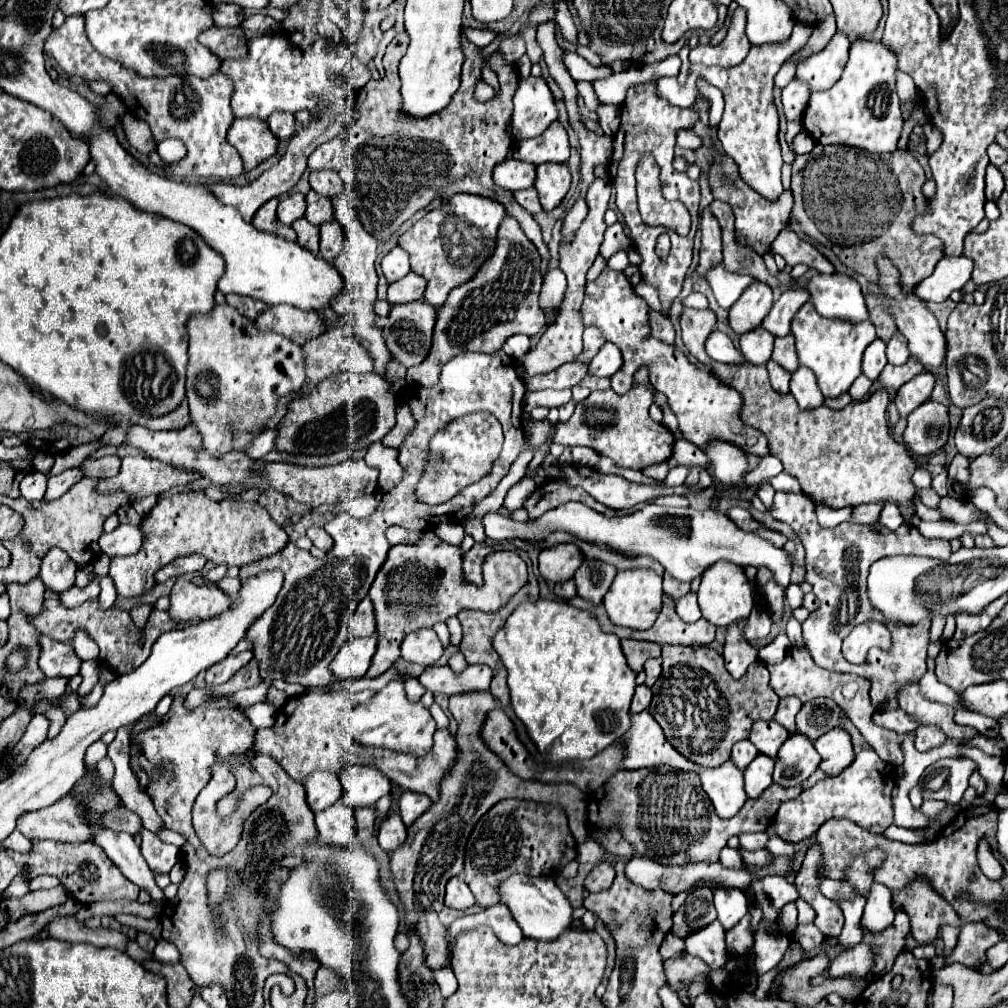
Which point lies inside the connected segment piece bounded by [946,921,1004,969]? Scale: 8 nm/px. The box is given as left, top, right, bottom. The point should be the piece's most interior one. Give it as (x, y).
(975, 938)

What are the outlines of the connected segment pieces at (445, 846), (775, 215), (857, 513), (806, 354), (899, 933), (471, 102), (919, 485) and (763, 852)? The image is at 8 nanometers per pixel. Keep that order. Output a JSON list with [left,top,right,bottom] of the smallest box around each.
[[390,691,588,967],[708,153,794,255],[850,503,880,523],[792,301,876,397],[870,909,910,975],[340,29,548,275],[912,467,932,489],[742,849,774,867]]

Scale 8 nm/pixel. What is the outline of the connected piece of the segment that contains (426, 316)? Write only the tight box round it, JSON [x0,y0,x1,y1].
[384,301,436,367]

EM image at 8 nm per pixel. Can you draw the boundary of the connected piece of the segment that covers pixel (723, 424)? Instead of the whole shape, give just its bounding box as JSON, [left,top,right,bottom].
[580,267,770,457]

